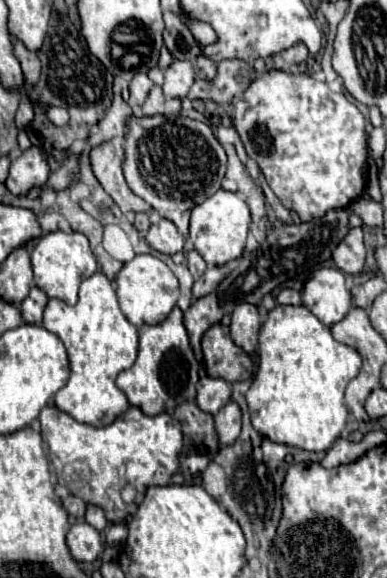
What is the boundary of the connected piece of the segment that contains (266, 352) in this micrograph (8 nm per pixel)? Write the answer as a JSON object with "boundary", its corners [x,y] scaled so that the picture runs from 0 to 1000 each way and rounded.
{"boundary":[[[713,528],[693,552],[672,566],[672,600],[667,600],[667,642],[636,680],[641,708],[651,718],[651,739],[713,766],[739,766],[791,780],[842,780],[879,756],[894,739],[899,708],[889,697],[889,673],[904,656],[925,649],[935,635],[930,611],[868,590],[853,566],[837,562],[811,542],[786,528]]]}

